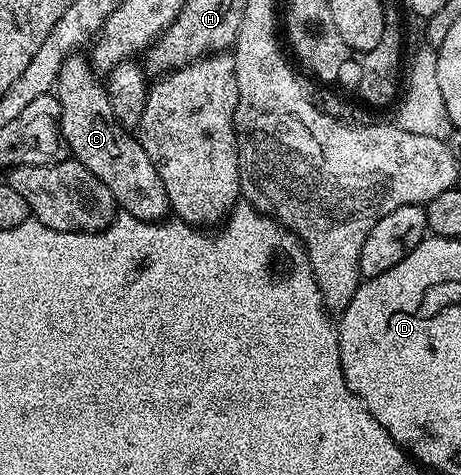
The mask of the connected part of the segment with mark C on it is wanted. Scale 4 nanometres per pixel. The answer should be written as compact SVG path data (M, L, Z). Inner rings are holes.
M71 53L64 65L60 65L56 94L62 110L65 146L84 169L108 185L112 197L125 214L149 223L165 220L171 209L168 193L164 193L164 181L160 181L160 173L156 173L156 165L152 165L152 157L148 157L141 142L116 121L105 86L94 78L96 72L91 60L87 56L85 59L82 53Z

